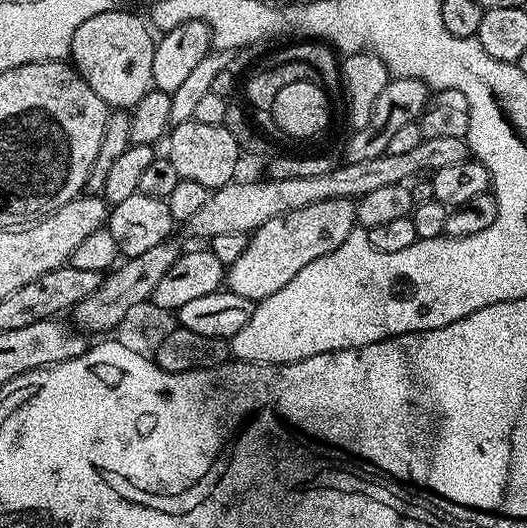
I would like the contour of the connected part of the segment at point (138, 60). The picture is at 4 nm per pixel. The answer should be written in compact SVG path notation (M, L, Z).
M120 11L98 14L74 30L70 63L109 109L131 110L152 88L156 40L145 17Z

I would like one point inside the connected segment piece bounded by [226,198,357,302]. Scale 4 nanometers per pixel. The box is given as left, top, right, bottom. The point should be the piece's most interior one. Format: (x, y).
(275, 252)

